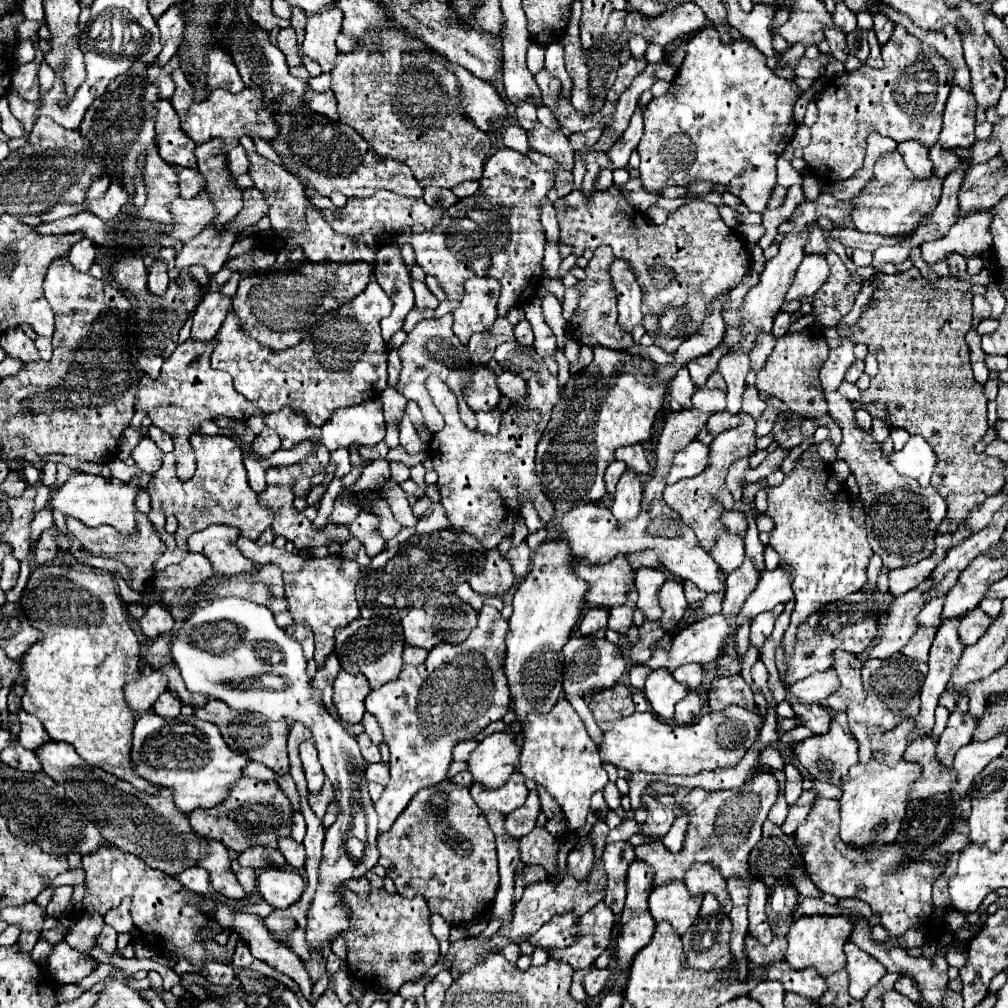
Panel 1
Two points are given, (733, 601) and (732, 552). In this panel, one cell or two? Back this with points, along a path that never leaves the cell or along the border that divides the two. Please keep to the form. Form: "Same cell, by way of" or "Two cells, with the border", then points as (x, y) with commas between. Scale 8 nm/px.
Two cells, with the border (726, 575), (728, 573), (732, 573), (732, 571), (735, 571), (738, 567), (740, 567), (740, 565), (744, 562), (745, 556)

